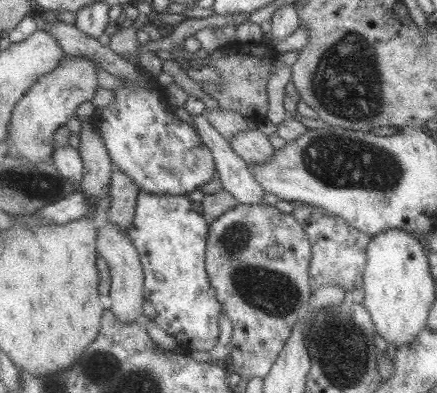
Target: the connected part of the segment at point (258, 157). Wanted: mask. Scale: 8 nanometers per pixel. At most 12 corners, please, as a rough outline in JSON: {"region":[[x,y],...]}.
{"region":[[257,128],[227,143],[247,165],[267,163],[274,151]]}

